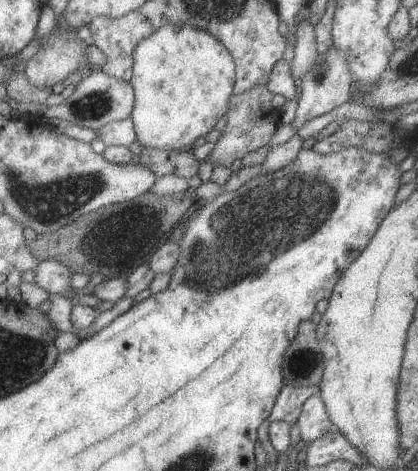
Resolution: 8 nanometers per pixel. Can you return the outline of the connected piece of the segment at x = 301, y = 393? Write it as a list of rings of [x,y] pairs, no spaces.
[[[286,384],[283,391],[277,397],[277,403],[268,417],[268,421],[272,424],[274,421],[287,421],[287,423],[297,423],[303,403],[314,393],[320,391],[319,385],[304,386],[297,388]]]

